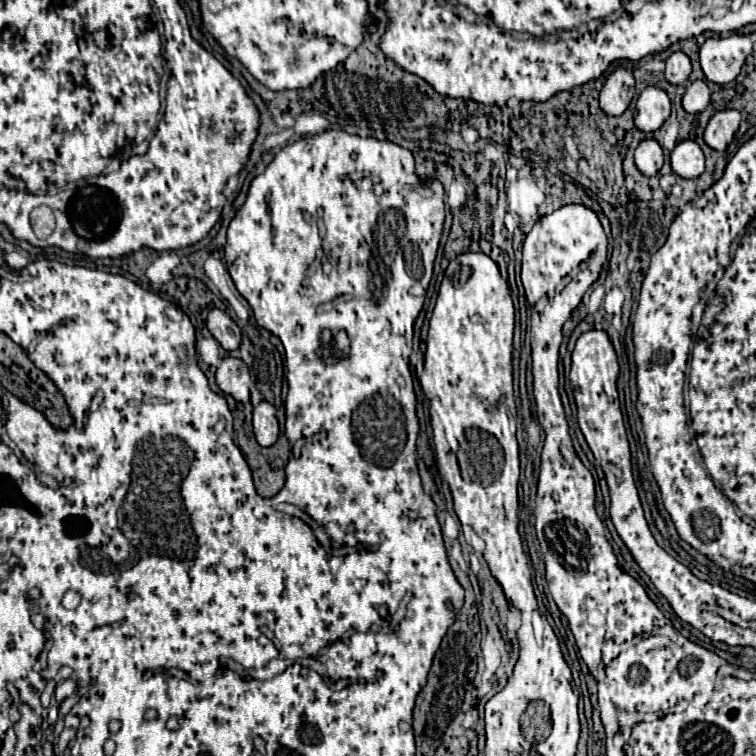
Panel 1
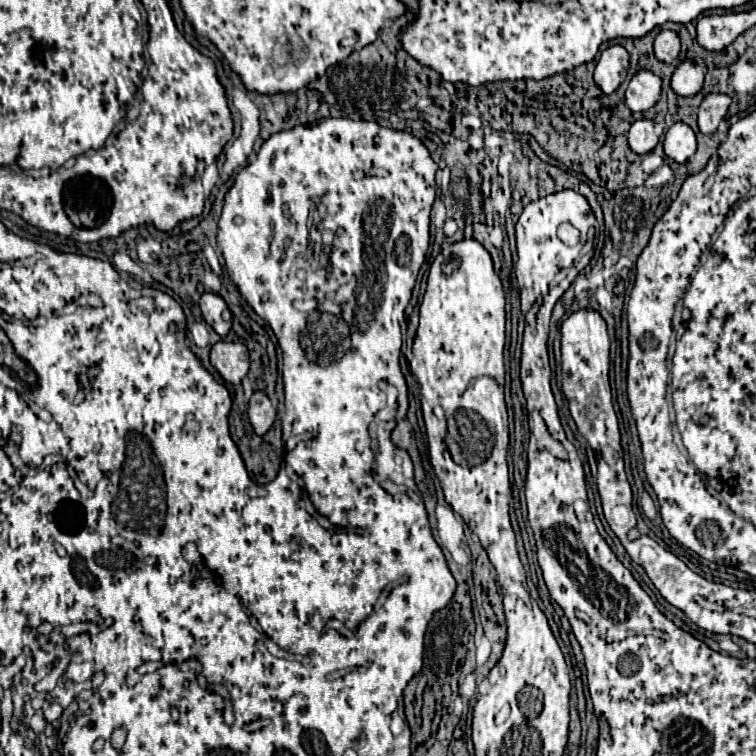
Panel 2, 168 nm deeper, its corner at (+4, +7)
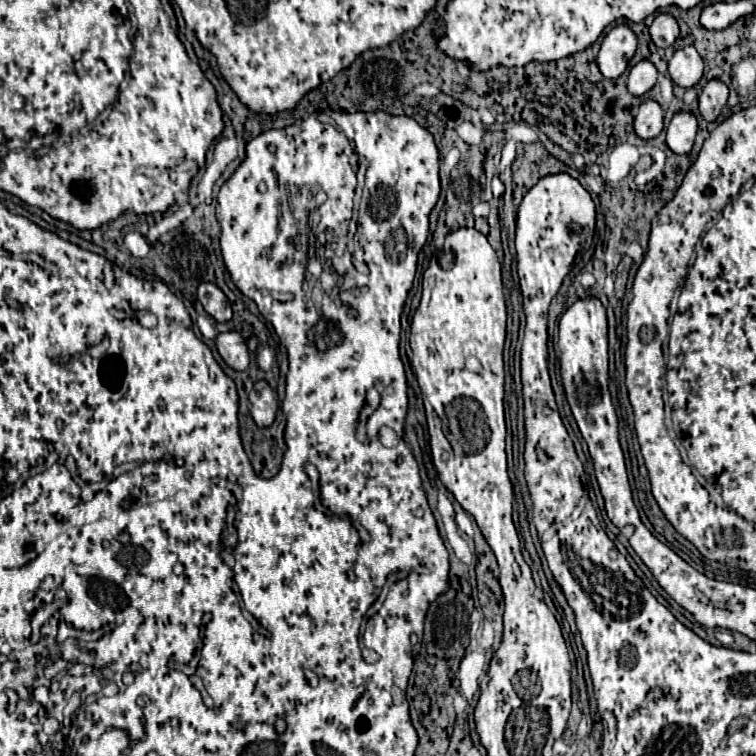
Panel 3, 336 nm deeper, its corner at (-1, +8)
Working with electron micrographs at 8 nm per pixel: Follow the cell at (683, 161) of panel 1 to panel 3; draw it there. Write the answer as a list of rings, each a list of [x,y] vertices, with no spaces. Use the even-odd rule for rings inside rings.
[[[678,111],[678,113],[674,113],[674,117],[666,129],[666,143],[674,153],[680,153],[680,155],[690,153],[696,131],[698,131],[696,117],[688,111]]]

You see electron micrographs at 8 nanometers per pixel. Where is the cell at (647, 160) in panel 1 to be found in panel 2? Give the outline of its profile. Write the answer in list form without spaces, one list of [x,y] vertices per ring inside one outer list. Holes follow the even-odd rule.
[[[641,118],[641,120],[633,122],[633,126],[629,130],[629,146],[635,154],[639,154],[639,156],[649,154],[657,146],[657,142],[659,142],[659,138],[653,132],[653,122],[651,120]]]

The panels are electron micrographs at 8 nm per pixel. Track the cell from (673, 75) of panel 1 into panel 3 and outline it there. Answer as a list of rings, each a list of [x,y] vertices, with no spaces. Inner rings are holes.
[[[658,13],[650,25],[650,35],[652,41],[658,47],[670,47],[674,45],[676,37],[678,37],[678,23],[670,13]]]

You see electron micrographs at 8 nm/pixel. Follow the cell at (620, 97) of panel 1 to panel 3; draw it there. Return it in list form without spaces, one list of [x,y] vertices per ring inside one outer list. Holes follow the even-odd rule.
[[[628,25],[612,27],[610,33],[604,37],[600,45],[600,53],[596,57],[596,63],[602,75],[606,79],[620,77],[626,71],[628,61],[636,51],[636,45],[638,45],[638,39]]]

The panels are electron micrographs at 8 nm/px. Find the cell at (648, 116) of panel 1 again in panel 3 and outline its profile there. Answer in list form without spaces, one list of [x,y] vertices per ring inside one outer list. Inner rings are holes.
[[[642,59],[630,69],[628,91],[636,97],[642,97],[646,91],[650,91],[656,85],[656,79],[658,79],[658,69],[654,67],[654,63],[650,63],[648,59]]]

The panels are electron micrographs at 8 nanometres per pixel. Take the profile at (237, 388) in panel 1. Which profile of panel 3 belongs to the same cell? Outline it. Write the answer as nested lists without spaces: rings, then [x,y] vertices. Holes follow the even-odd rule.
[[[226,331],[220,333],[216,337],[216,347],[220,357],[226,361],[226,365],[230,365],[236,371],[244,371],[250,363],[250,355],[248,355],[248,347],[242,339],[240,333],[236,331]]]

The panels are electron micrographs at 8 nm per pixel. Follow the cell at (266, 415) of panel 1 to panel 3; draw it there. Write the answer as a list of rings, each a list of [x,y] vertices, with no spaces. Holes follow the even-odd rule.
[[[256,381],[248,399],[250,399],[250,415],[256,421],[256,425],[258,427],[272,425],[278,411],[278,401],[270,385],[266,381]]]

